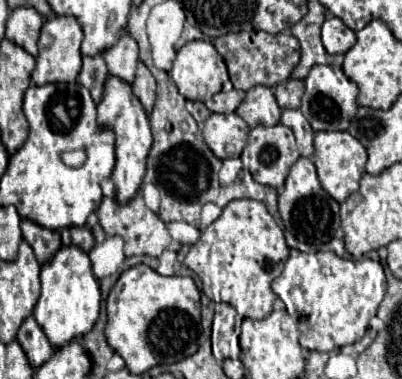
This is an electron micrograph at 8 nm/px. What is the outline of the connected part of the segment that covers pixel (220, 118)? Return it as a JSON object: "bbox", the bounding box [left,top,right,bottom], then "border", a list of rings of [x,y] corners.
{"bbox":[204,113,248,159],"border":[[[212,113],[204,123],[204,141],[218,159],[226,159],[226,145],[234,145],[234,155],[240,155],[248,139],[248,125],[236,113]]]}

